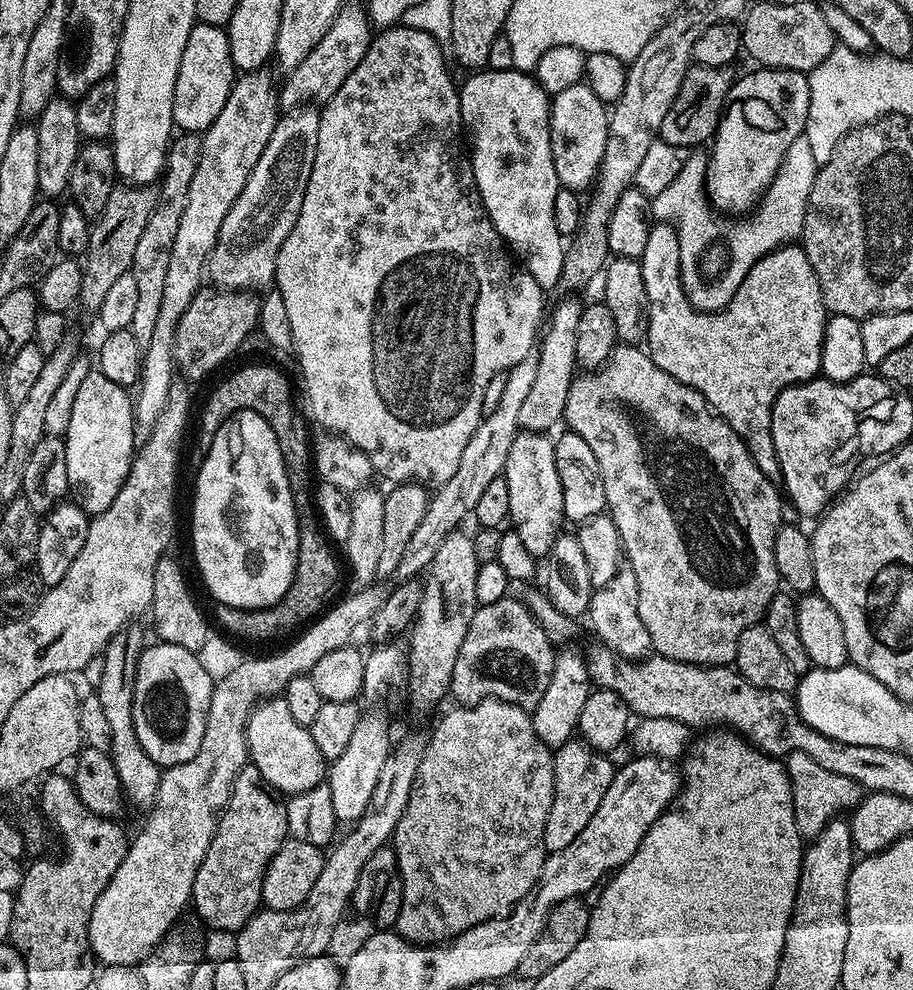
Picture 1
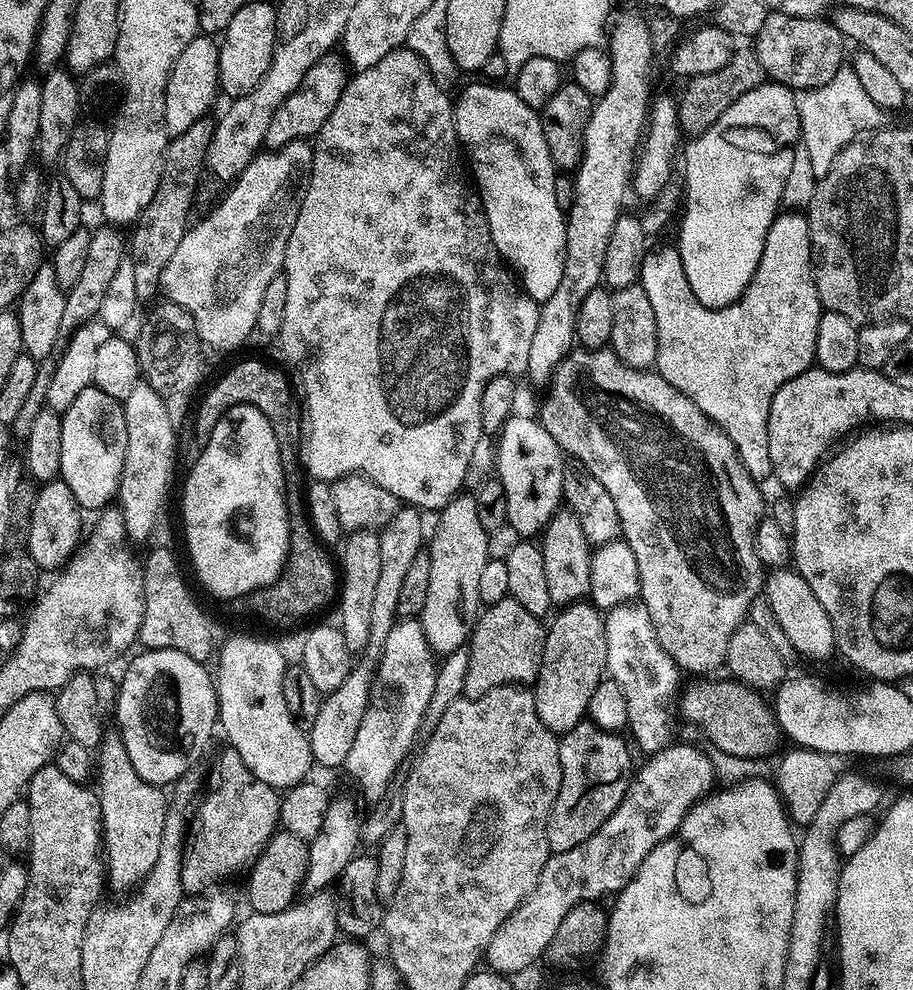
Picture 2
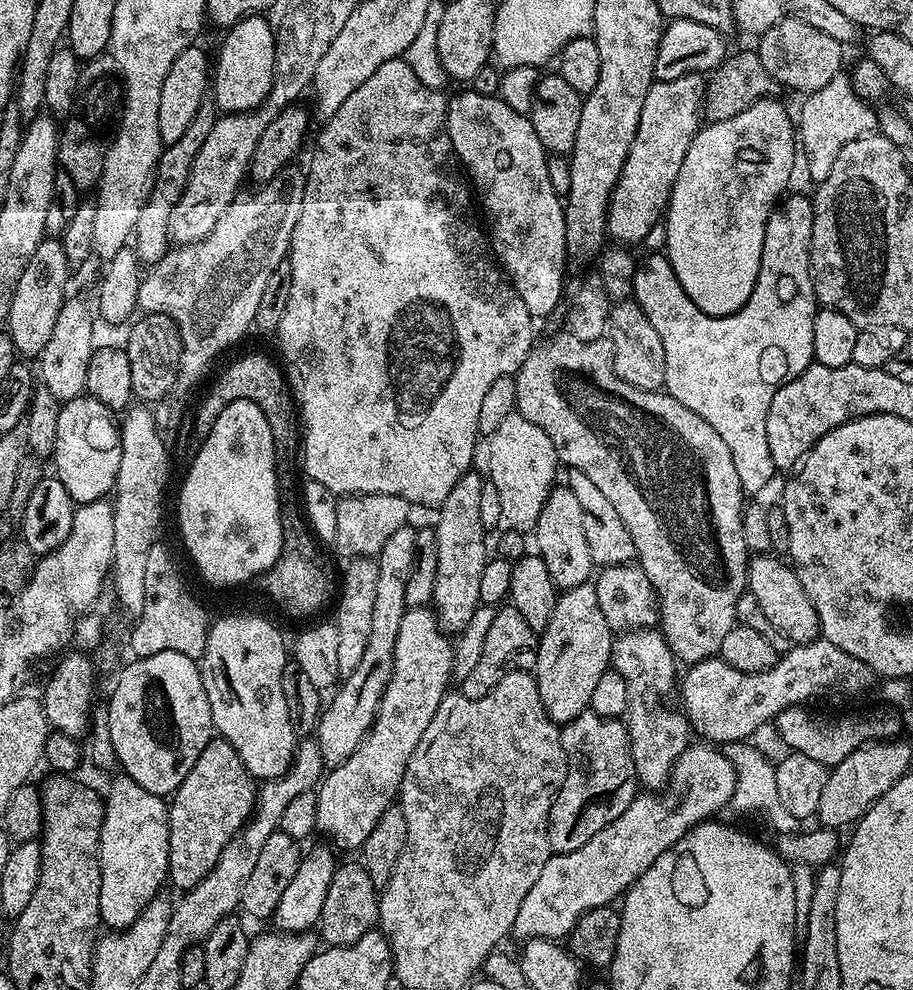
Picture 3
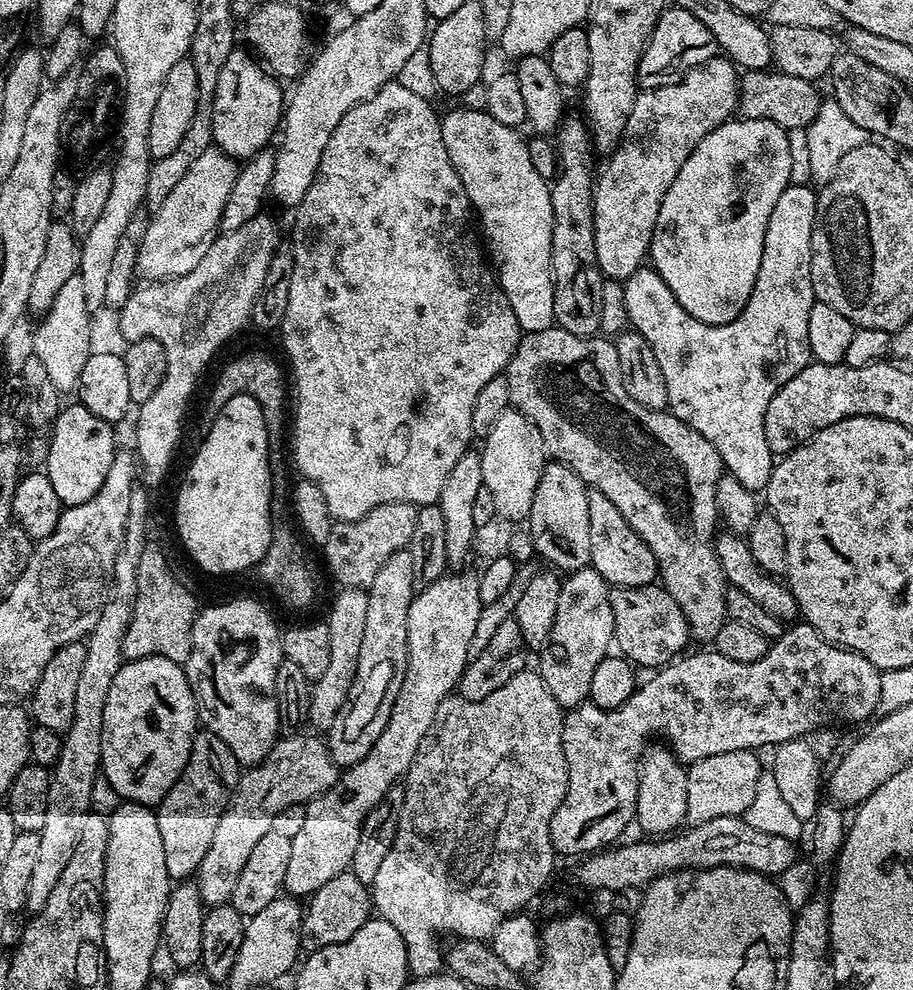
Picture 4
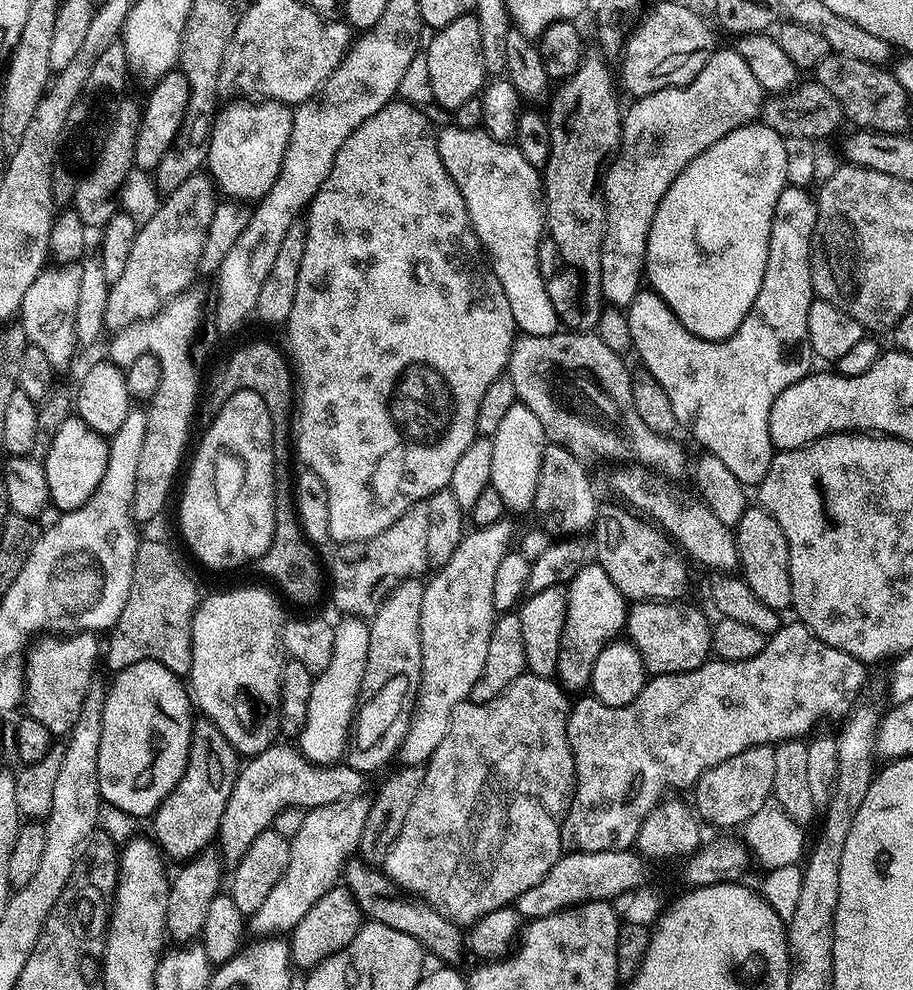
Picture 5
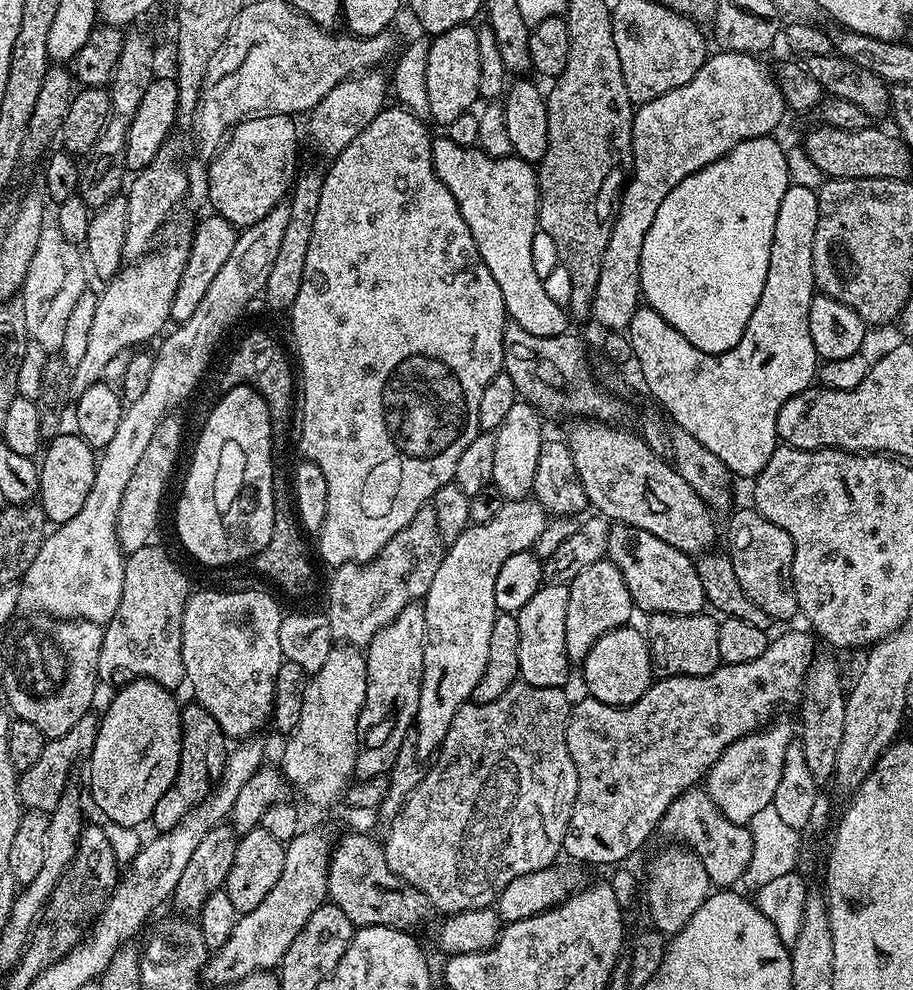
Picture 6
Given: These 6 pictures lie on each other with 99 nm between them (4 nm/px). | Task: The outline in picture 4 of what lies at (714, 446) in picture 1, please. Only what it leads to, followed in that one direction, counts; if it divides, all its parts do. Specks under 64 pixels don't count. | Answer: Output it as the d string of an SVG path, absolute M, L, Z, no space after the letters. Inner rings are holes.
M553 326L541 332L523 333L520 338L520 345L516 347L516 353L510 358L506 375L510 382L511 407L515 411L521 412L540 431L547 455L555 458L561 464L569 464L583 478L589 489L606 494L606 498L610 498L610 502L614 502L614 506L618 506L618 510L626 518L626 522L630 522L632 529L650 546L650 550L656 559L658 576L662 581L662 586L670 594L670 598L674 598L674 602L678 602L678 606L682 606L682 612L686 614L691 635L695 639L697 636L700 640L715 641L718 630L722 630L725 620L728 619L726 594L730 587L728 579L724 577L724 570L716 553L718 521L720 520L720 510L716 505L716 491L720 477L725 471L718 450L714 450L714 446L710 442L706 442L706 438L702 438L702 434L698 434L698 430L686 426L686 422L682 422L671 412L648 409L630 398L623 385L623 370L619 362L618 350L611 339L601 338L599 335L579 336L578 334L570 334L559 326Z

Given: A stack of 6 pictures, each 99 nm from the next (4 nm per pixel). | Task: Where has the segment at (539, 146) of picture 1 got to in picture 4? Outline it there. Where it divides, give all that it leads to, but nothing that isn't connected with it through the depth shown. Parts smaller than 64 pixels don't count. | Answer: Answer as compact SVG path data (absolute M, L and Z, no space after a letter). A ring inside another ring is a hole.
M456 106L453 112L445 111L440 125L442 142L446 142L446 154L450 154L450 162L454 162L458 178L462 178L462 186L478 217L478 224L482 229L483 239L490 249L500 285L510 302L510 310L514 310L514 318L518 318L521 333L541 332L553 327L556 319L554 314L556 281L552 274L552 231L554 230L552 190L549 181L544 180L542 174L534 170L534 162L530 162L528 140L520 137L518 134L520 132L515 127L503 125L489 112L470 110L463 106Z

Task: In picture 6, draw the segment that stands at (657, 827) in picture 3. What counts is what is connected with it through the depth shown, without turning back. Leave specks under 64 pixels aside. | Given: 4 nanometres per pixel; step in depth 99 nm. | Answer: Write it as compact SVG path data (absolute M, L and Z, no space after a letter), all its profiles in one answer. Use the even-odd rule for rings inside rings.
M775 720L726 746L718 762L714 762L708 772L706 791L714 806L718 806L718 810L722 810L730 822L748 826L754 814L772 806L774 790L778 790L778 781L782 779L782 762L786 762L786 750L794 742L794 724L788 720Z

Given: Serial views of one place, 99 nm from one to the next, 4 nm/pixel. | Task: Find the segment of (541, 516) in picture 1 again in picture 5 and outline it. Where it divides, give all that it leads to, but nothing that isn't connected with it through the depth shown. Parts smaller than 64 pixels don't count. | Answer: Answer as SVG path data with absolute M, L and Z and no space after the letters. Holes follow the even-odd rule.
M516 403L502 417L496 435L491 437L494 446L494 466L492 467L491 488L498 490L505 509L509 513L524 512L536 502L536 491L542 470L542 458L546 447L546 437L542 422L534 418L534 410L525 404Z

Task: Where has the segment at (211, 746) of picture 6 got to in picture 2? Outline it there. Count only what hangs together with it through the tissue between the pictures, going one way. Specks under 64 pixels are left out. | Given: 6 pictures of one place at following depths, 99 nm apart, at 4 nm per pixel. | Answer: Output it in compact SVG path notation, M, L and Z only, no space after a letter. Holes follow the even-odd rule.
M231 746L225 747L216 764L220 785L200 804L196 829L191 829L182 868L182 886L189 896L207 893L231 876L247 873L259 858L280 822L280 797L262 778L254 778L250 766Z

